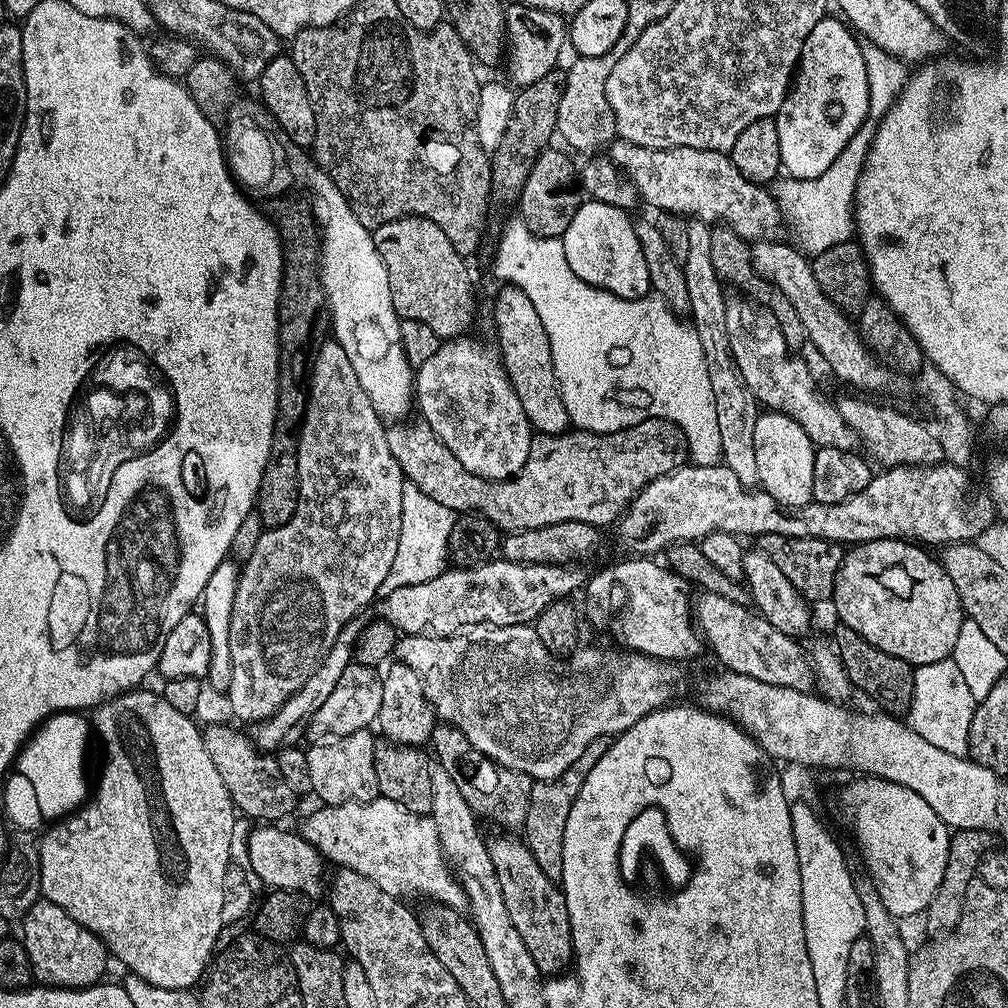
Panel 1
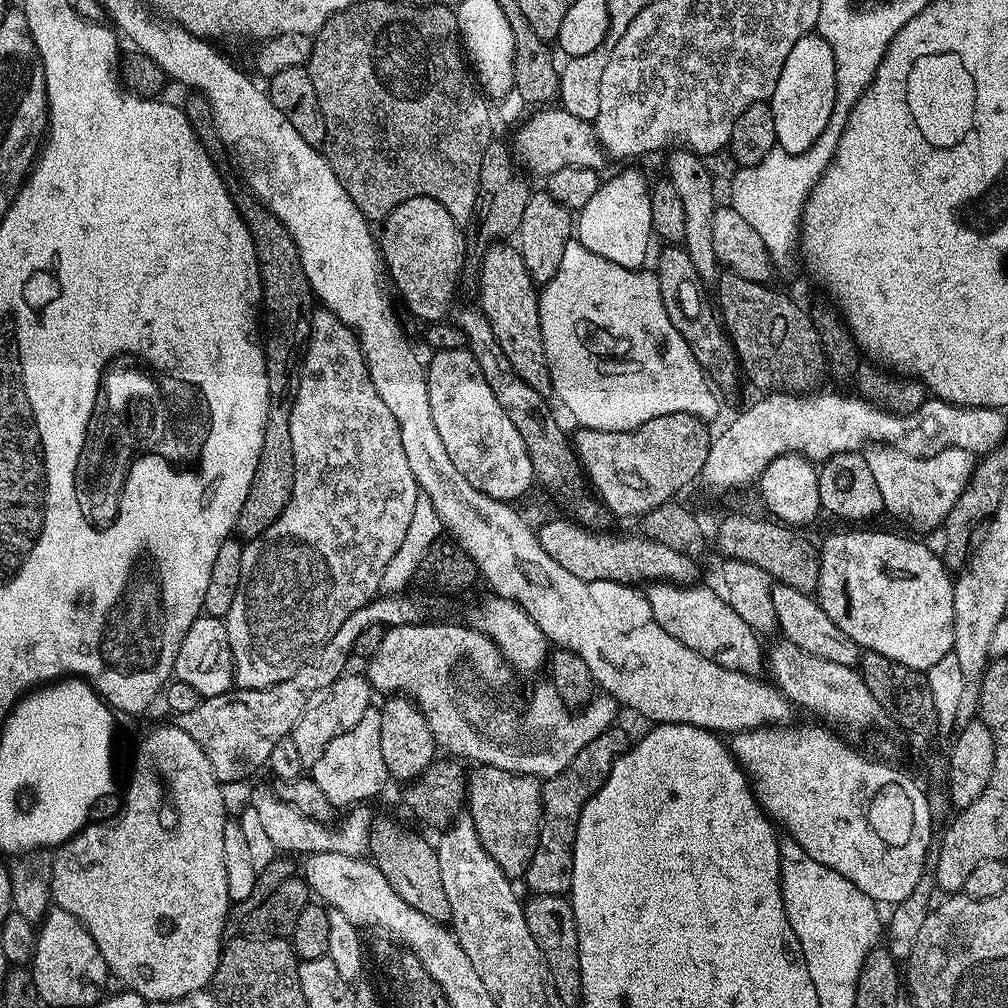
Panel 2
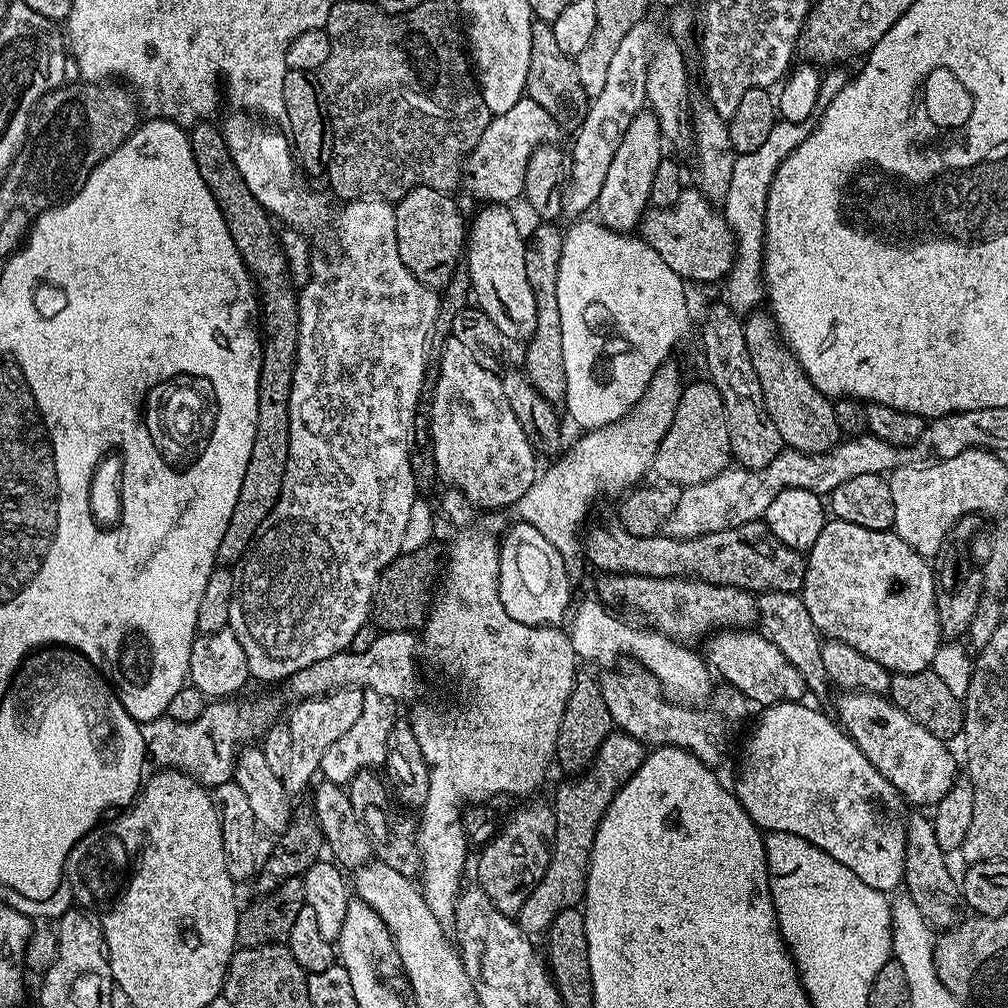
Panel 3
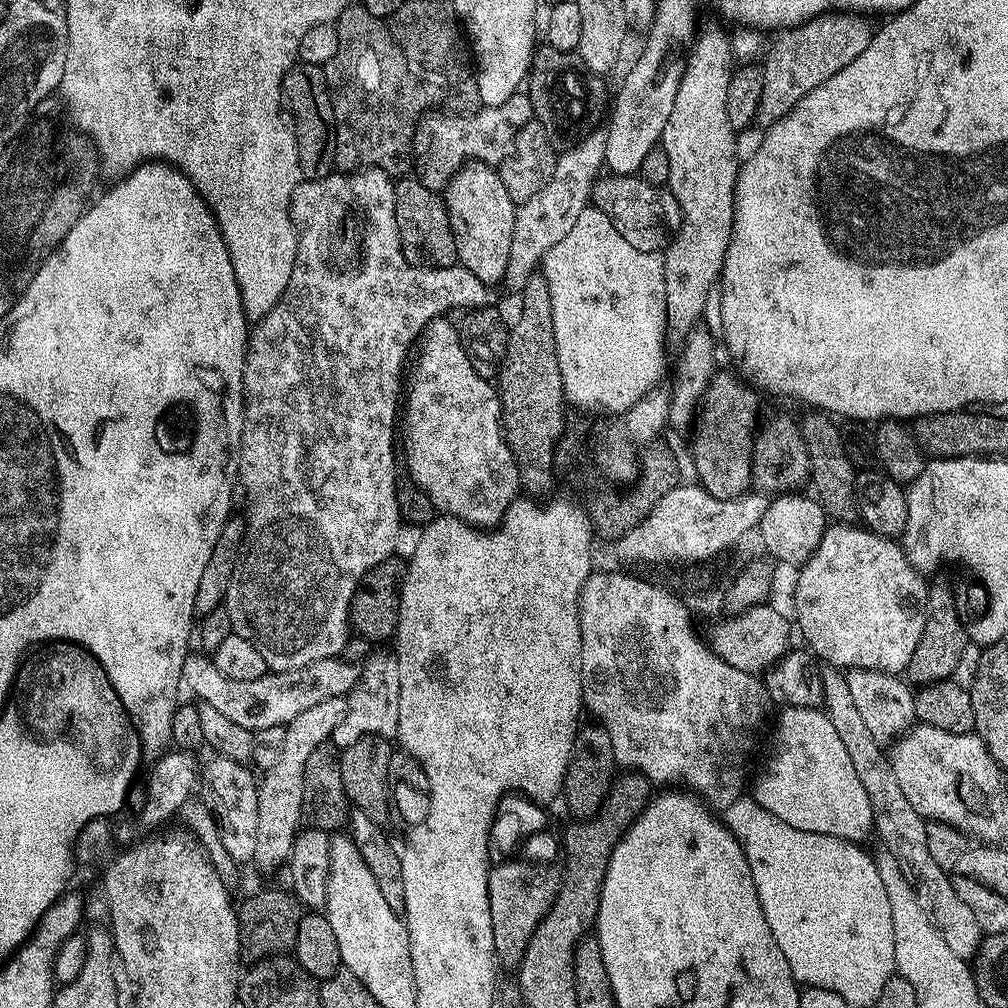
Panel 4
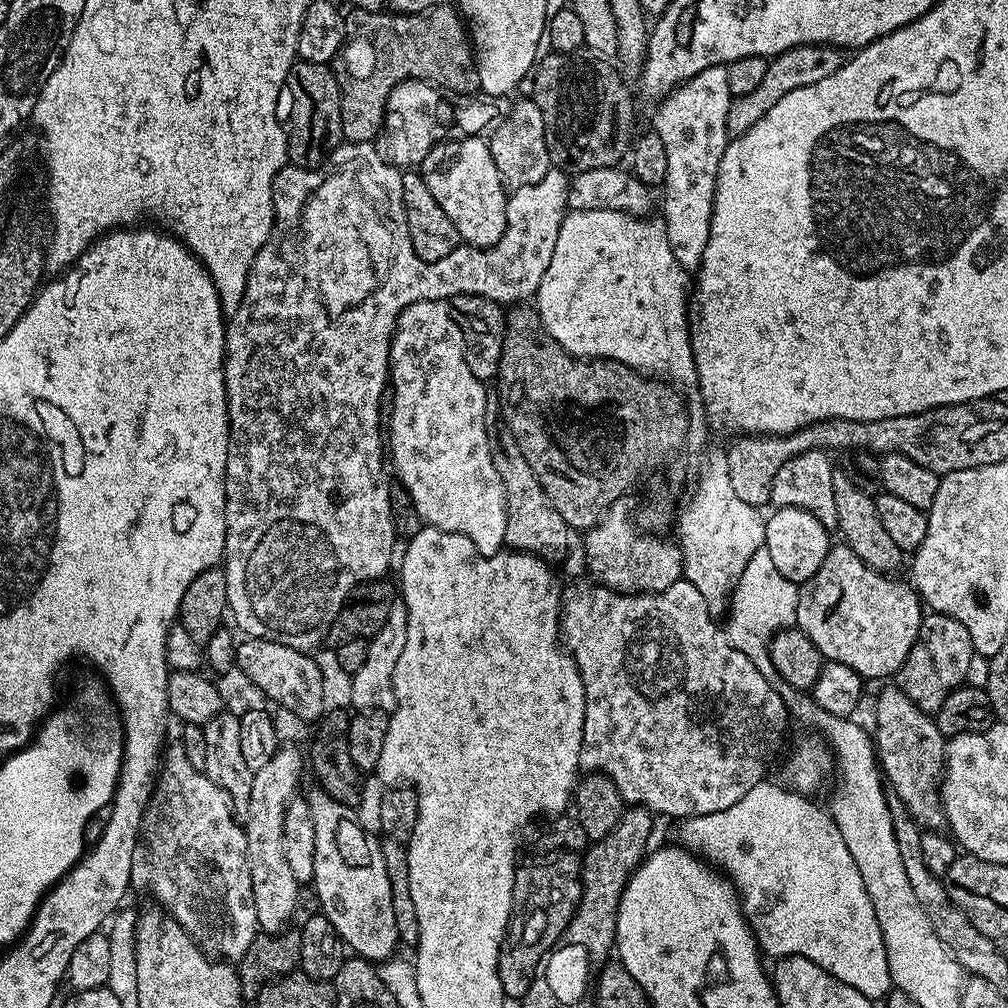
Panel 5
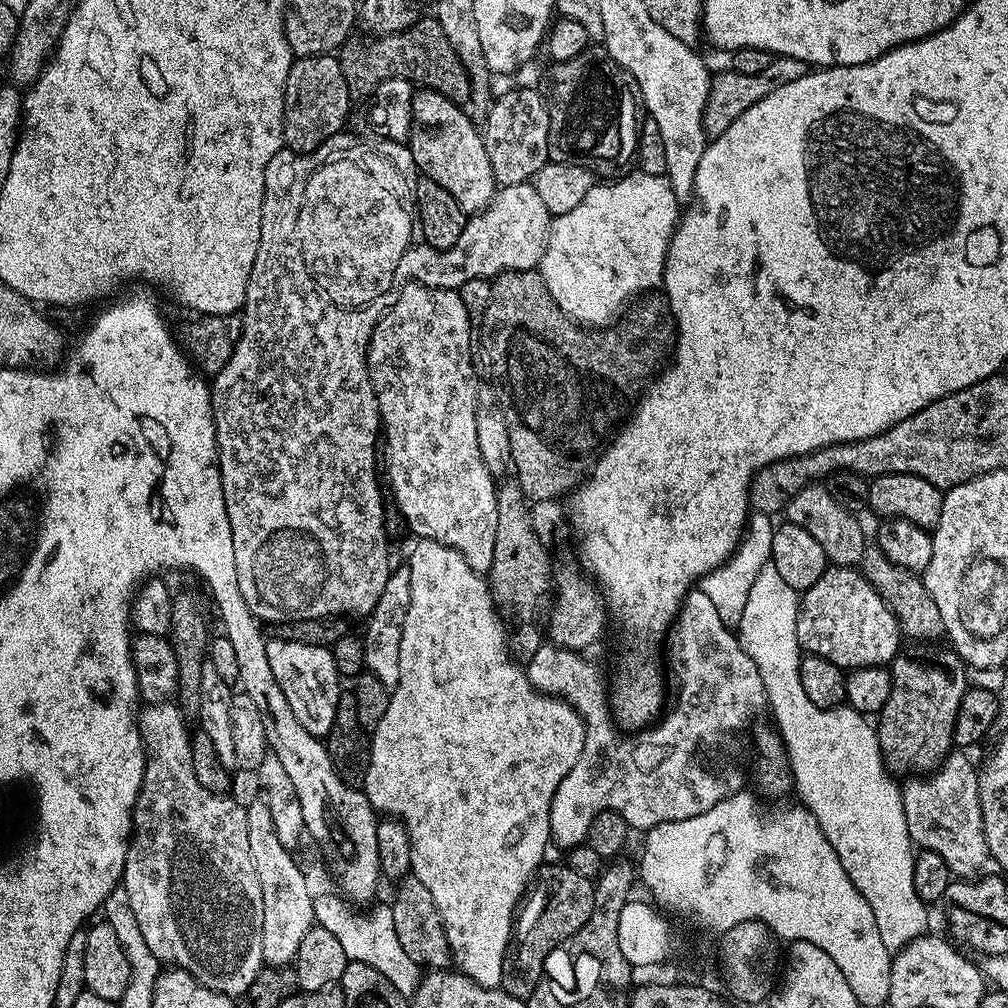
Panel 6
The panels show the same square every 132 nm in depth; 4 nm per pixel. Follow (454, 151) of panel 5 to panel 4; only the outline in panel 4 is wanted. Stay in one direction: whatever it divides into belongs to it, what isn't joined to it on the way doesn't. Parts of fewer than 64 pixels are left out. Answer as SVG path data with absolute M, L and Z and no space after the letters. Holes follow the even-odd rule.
M468 162L457 169L442 192L444 205L448 207L450 226L456 239L456 259L463 267L469 268L486 285L495 285L495 280L503 281L511 254L511 238L514 236L517 203L510 198L502 182L499 171L491 164Z

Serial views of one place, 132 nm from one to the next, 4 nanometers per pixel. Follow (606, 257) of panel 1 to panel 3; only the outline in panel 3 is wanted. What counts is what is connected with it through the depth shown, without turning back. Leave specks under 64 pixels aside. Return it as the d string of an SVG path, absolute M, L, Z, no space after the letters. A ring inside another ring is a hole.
M651 110L640 111L630 122L622 142L618 142L618 150L614 150L610 171L606 173L606 182L602 182L602 190L594 205L595 215L605 227L628 234L639 225L641 216L650 204L654 170L658 170L658 162L662 159L660 144L662 145L662 137L658 118Z

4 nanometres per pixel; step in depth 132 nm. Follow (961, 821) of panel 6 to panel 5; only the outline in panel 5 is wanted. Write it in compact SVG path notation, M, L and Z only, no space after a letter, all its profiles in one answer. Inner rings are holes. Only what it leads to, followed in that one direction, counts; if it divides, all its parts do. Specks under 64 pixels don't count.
M899 686L884 688L876 700L874 743L880 767L895 799L903 802L904 809L921 829L943 829L946 821L944 806L940 802L940 781L944 771L946 738L939 732L935 719L910 702Z

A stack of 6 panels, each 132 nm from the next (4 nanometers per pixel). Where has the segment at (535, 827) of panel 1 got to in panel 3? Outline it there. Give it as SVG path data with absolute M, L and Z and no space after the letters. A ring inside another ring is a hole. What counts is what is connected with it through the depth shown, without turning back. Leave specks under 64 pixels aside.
M613 731L593 757L591 764L575 778L568 778L556 792L556 829L550 838L550 855L546 874L534 886L530 898L522 902L518 917L520 929L529 938L543 937L554 918L562 910L576 908L583 901L588 877L588 859L594 846L594 834L598 830L605 810L614 802L618 790L642 766L646 746L625 732Z

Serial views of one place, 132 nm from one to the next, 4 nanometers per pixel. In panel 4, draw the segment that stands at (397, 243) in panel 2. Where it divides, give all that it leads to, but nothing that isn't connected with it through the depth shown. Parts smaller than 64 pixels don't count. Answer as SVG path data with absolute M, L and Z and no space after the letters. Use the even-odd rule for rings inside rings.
M420 178L414 180L395 181L396 221L400 235L400 248L408 263L415 264L417 268L448 268L457 263L456 239L454 230L450 226L448 207L435 191L427 188Z

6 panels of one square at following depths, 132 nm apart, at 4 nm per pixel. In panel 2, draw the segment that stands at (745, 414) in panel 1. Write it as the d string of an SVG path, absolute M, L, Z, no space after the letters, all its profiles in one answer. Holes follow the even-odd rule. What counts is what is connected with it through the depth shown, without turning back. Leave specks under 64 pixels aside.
M677 147L668 154L666 176L678 189L678 194L682 198L682 206L686 209L686 238L682 247L688 252L699 279L704 282L715 281L718 276L718 261L712 237L712 220L716 216L718 201L716 201L716 188L712 185L712 172L704 165L707 163L687 147Z

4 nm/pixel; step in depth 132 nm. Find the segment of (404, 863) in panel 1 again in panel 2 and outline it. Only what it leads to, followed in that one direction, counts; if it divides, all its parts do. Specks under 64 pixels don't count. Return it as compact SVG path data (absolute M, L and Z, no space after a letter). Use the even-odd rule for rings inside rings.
M271 787L256 788L252 792L252 808L256 811L256 820L264 831L264 836L277 848L277 853L291 854L293 857L307 858L316 852L333 852L347 856L363 857L369 851L370 841L374 835L374 819L371 807L356 806L347 813L341 824L329 826L325 821L315 820L299 812L292 804L282 802Z

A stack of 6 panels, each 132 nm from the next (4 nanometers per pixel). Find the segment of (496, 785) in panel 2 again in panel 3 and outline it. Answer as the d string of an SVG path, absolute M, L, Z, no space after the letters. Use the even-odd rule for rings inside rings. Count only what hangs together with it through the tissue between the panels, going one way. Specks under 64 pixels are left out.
M551 803L524 804L512 813L507 813L496 837L479 849L480 857L475 857L476 876L480 879L478 888L485 892L490 902L506 916L519 917L522 902L530 898L534 886L546 874L550 855L550 840L556 829L556 810Z

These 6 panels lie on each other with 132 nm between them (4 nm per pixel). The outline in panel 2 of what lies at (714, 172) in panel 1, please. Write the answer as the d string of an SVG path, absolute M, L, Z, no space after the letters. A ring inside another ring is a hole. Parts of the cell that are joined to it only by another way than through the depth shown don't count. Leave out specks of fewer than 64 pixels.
M559 106L553 108L539 109L535 111L538 113L532 116L530 114L519 125L521 128L516 134L514 146L519 159L522 158L527 166L525 169L541 178L550 177L560 169L578 167L603 173L610 158L596 136L595 127L589 121L575 117Z

